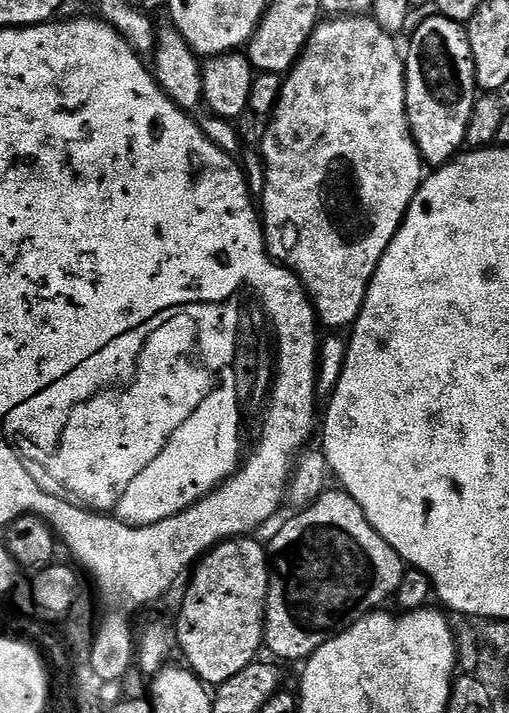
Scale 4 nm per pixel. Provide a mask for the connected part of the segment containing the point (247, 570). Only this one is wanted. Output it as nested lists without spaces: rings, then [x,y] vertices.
[[[228,538],[217,544],[211,552],[205,552],[191,573],[192,581],[184,596],[184,613],[180,616],[180,644],[188,659],[185,660],[187,667],[209,686],[225,684],[234,678],[234,674],[246,670],[246,666],[253,664],[259,657],[256,655],[265,643],[264,611],[268,608],[268,587],[272,584],[268,552],[264,548],[244,548],[244,542],[240,538]]]

